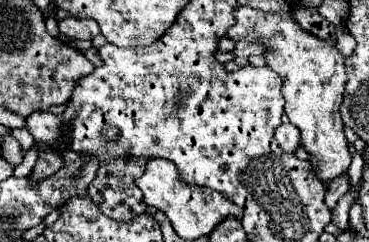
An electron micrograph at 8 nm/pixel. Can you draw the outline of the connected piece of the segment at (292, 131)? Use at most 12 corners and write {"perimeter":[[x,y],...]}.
{"perimeter":[[294,124],[276,128],[276,142],[284,152],[300,148],[300,130]]}

